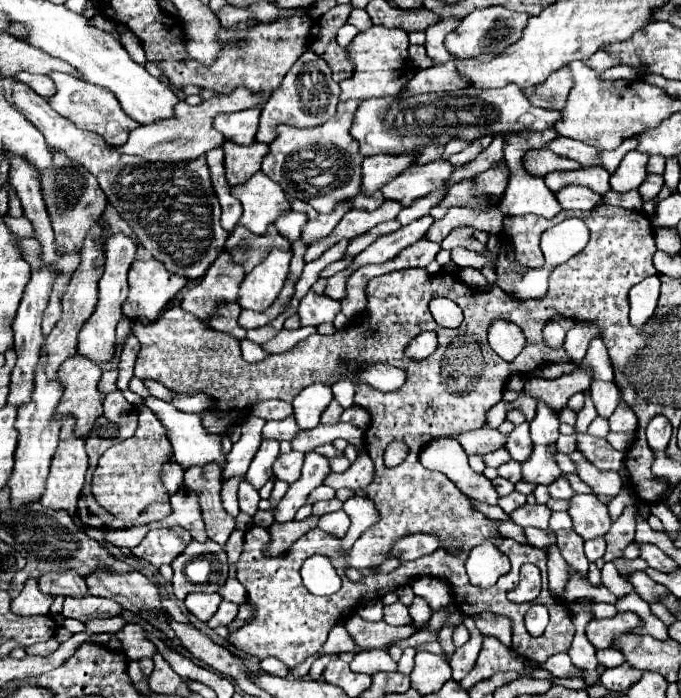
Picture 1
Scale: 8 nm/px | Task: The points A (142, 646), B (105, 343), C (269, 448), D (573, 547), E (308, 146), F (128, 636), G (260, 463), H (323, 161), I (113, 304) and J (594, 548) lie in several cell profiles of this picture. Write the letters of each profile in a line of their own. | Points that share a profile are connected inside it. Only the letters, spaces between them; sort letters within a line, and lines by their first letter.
A F
B I
C G
D
E H
J

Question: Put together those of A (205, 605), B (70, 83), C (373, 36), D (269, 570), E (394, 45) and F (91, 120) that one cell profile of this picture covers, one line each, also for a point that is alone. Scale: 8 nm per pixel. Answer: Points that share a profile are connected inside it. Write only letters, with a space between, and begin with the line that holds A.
A
B F
C E
D

